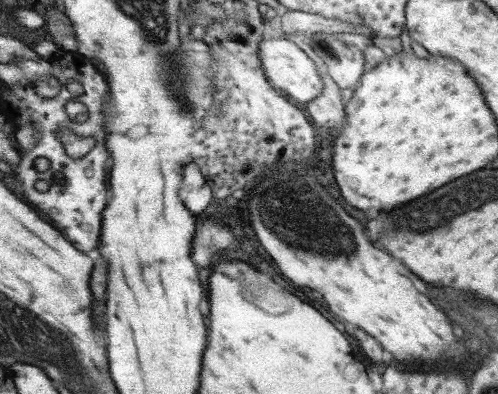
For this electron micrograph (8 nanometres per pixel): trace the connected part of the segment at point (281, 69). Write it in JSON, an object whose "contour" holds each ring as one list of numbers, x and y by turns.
{"contour":[[265,37,260,42,260,58,271,84,301,107,323,92,324,82,315,61,295,40]]}

